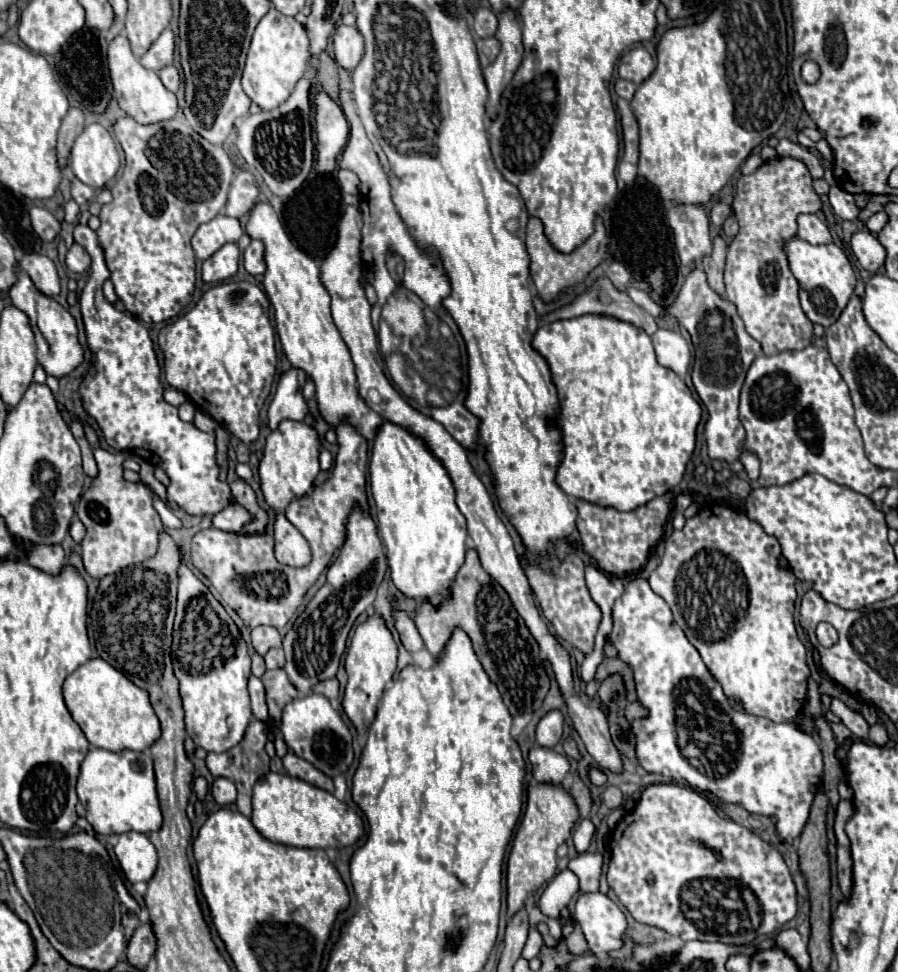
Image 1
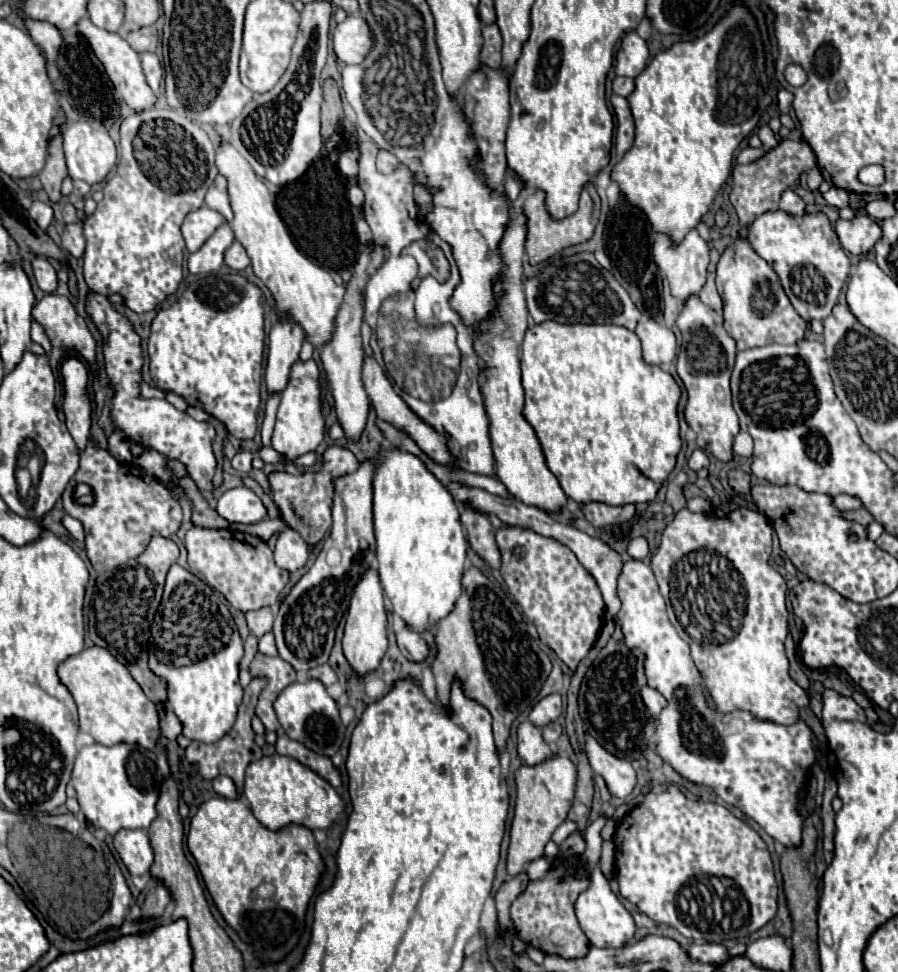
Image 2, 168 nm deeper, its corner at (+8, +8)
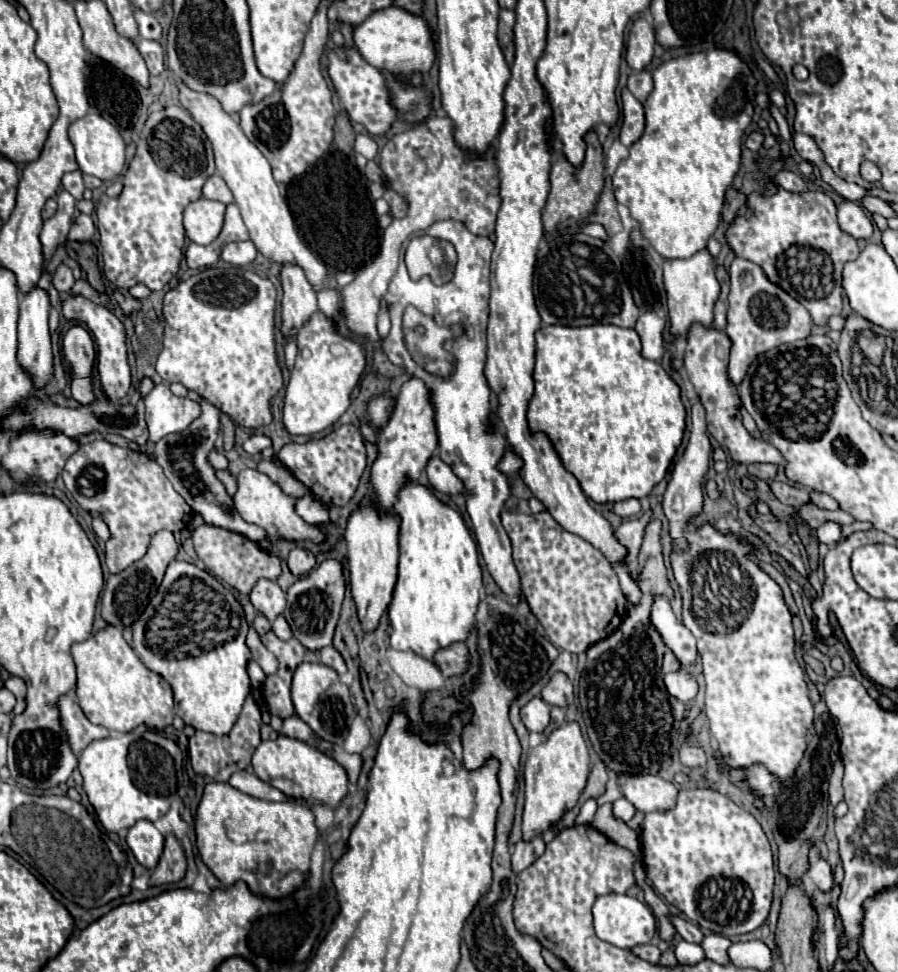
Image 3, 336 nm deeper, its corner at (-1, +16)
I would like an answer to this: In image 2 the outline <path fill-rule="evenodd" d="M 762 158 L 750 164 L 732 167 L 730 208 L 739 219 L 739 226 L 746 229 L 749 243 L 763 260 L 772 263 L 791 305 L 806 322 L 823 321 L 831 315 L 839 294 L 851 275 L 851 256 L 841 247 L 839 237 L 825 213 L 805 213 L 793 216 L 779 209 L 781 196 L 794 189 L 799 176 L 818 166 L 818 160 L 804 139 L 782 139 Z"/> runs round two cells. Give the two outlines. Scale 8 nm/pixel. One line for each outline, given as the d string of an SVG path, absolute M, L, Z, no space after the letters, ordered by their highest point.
M782 139L772 150L769 150L762 158L750 164L732 167L731 193L729 195L730 208L734 210L739 219L739 226L748 230L761 214L773 212L779 209L781 196L789 189L794 189L799 182L799 176L804 172L818 166L818 160L804 139Z
M775 210L761 214L747 230L749 243L763 260L772 263L791 305L806 322L823 321L831 315L839 294L851 275L851 256L841 247L839 237L825 213L793 216Z

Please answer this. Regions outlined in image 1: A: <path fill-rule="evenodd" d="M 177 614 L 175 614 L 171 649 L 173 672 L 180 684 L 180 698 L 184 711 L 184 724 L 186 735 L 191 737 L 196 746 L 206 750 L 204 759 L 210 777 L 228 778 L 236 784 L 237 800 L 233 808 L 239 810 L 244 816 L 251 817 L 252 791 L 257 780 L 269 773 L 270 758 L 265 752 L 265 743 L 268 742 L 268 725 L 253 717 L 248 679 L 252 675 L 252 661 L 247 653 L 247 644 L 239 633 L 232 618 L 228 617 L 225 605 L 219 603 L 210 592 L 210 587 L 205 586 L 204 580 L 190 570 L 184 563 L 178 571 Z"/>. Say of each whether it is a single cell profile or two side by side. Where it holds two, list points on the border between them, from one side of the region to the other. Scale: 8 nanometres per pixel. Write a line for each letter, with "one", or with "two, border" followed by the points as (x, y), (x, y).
A: two, border (252, 716), (244, 729), (243, 735), (234, 746), (225, 751), (210, 751), (208, 753)

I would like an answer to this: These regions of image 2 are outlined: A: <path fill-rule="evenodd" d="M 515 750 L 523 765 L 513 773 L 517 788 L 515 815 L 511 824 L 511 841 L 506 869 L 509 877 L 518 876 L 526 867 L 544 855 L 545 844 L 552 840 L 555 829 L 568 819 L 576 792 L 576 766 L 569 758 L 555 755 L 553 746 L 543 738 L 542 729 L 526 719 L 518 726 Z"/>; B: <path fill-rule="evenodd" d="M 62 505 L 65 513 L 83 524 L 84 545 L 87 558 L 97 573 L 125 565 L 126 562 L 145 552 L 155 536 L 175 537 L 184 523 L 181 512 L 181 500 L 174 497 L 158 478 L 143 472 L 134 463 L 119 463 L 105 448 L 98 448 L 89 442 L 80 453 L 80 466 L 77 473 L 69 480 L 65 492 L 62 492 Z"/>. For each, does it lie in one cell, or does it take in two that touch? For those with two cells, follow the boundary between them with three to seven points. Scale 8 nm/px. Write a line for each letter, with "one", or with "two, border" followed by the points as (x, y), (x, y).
A: two, border (554, 755), (535, 765), (523, 764)
B: one

